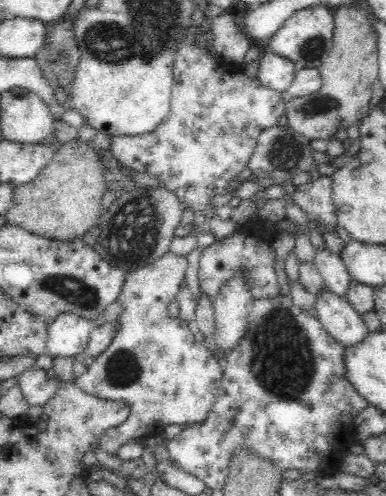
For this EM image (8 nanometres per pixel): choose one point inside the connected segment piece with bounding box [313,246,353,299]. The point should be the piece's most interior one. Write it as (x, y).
(336, 277)

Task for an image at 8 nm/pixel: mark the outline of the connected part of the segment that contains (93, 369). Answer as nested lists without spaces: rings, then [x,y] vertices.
[[[168,249],[156,260],[125,272],[120,292],[115,298],[121,310],[115,320],[118,330],[110,344],[94,357],[86,372],[74,379],[75,385],[86,394],[100,399],[122,400],[129,407],[126,420],[118,426],[108,428],[98,441],[99,447],[114,458],[118,458],[118,448],[122,448],[131,439],[162,435],[164,427],[169,424],[185,426],[202,422],[209,415],[210,408],[218,396],[223,365],[213,361],[203,343],[194,340],[186,321],[174,318],[168,311],[168,306],[175,300],[179,284],[184,279],[186,266],[186,256],[178,255]]]

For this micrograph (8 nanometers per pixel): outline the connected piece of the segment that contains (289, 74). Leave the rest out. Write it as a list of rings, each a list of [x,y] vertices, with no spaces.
[[[268,52],[262,53],[258,61],[257,78],[260,84],[280,94],[288,92],[295,76],[294,63]]]

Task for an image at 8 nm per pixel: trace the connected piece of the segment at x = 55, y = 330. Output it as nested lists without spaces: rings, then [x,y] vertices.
[[[58,312],[47,325],[48,356],[72,357],[84,348],[93,325],[91,320],[82,318],[74,312]]]

